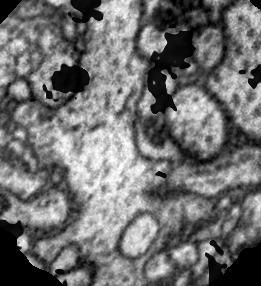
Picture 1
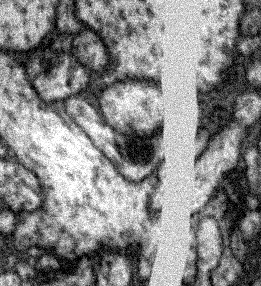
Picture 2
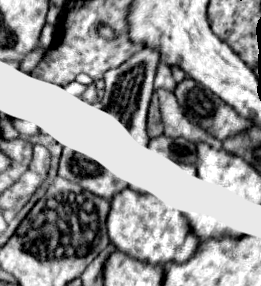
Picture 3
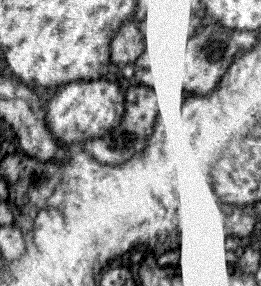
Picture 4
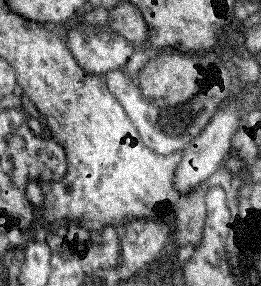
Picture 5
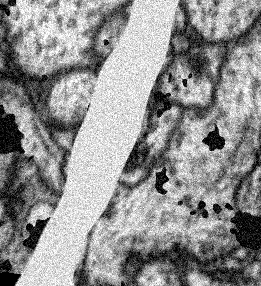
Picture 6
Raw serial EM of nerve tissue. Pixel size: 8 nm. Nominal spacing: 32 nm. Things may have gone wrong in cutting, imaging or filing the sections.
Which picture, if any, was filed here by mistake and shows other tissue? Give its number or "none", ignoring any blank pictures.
3

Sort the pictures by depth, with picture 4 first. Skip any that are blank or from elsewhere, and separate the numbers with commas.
4, 1, 6, 2, 5

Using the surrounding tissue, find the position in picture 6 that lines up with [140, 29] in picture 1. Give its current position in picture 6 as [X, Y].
[215, 90]

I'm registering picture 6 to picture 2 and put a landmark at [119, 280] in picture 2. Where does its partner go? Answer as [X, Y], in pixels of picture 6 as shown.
[151, 284]

